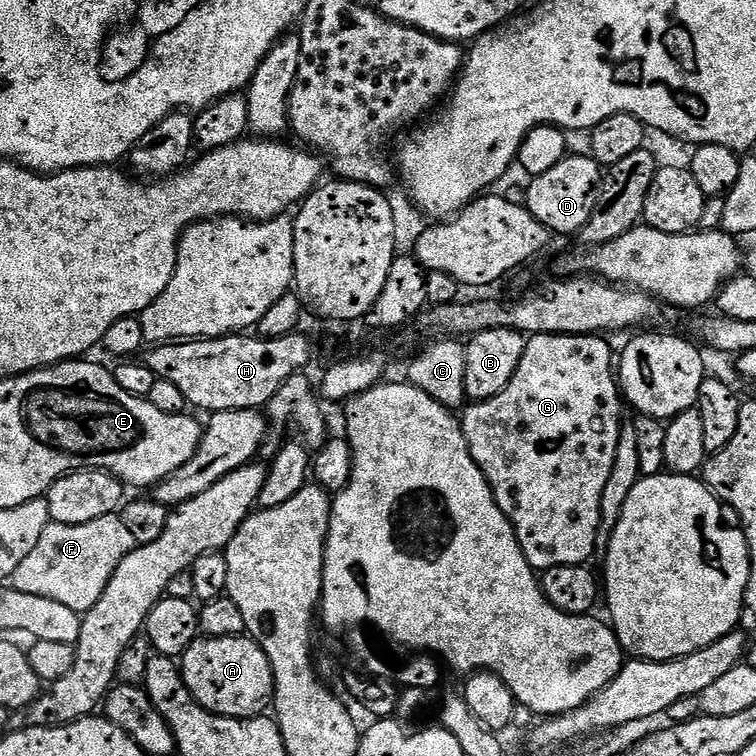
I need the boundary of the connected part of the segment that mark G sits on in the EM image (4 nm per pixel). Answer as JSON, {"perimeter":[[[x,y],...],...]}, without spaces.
{"perimeter":[[[600,334],[531,337],[524,345],[522,362],[518,362],[518,370],[514,374],[514,378],[510,378],[506,390],[502,390],[502,394],[498,394],[489,400],[478,400],[469,403],[462,412],[462,427],[470,454],[476,465],[482,470],[486,482],[491,486],[492,493],[502,510],[502,514],[506,514],[506,518],[512,523],[522,554],[528,565],[534,570],[543,570],[554,566],[570,566],[571,564],[587,565],[589,563],[588,559],[594,556],[596,552],[596,535],[600,525],[602,490],[606,490],[606,482],[610,482],[610,470],[614,466],[622,427],[622,419],[620,420],[622,392],[618,387],[617,373],[614,371],[612,348],[604,340],[607,339]]]}

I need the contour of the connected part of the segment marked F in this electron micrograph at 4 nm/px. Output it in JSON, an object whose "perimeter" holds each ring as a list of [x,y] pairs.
{"perimeter":[[[116,512],[78,526],[51,521],[42,531],[29,557],[10,577],[10,582],[20,592],[56,600],[83,614],[98,602],[109,585],[114,570],[135,547],[134,537]]]}

